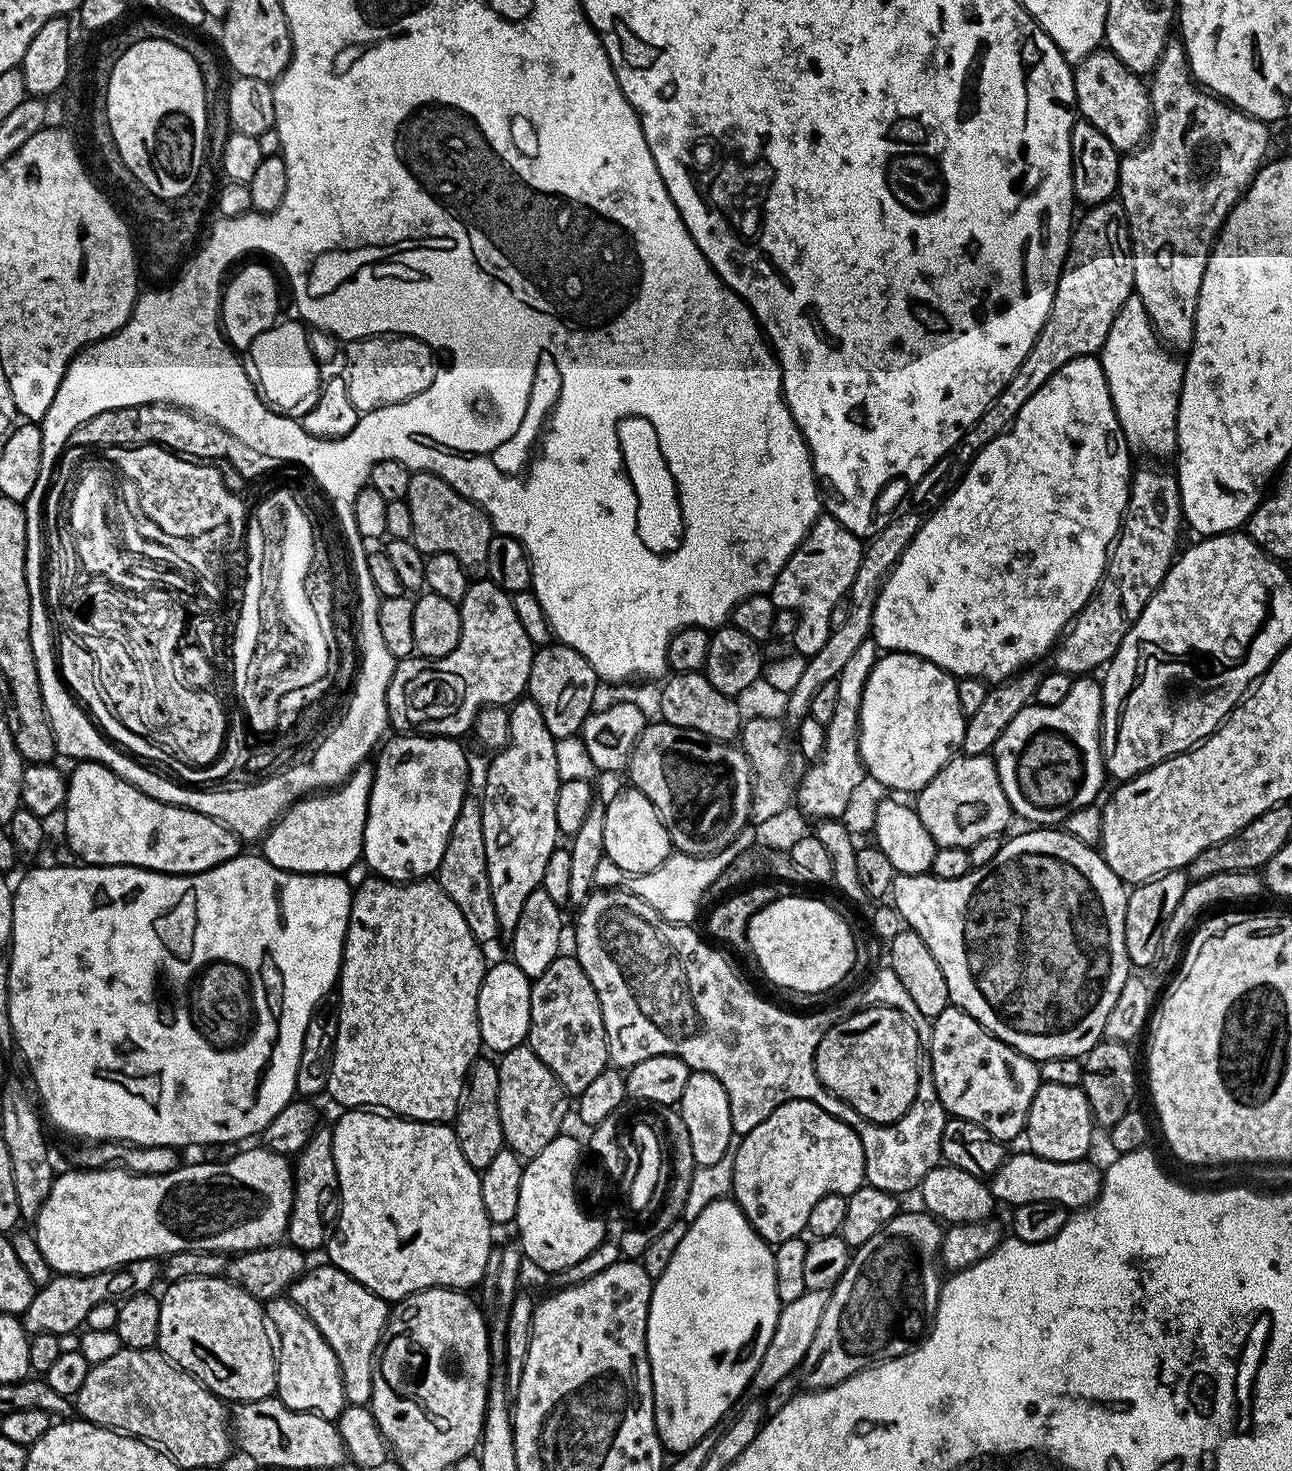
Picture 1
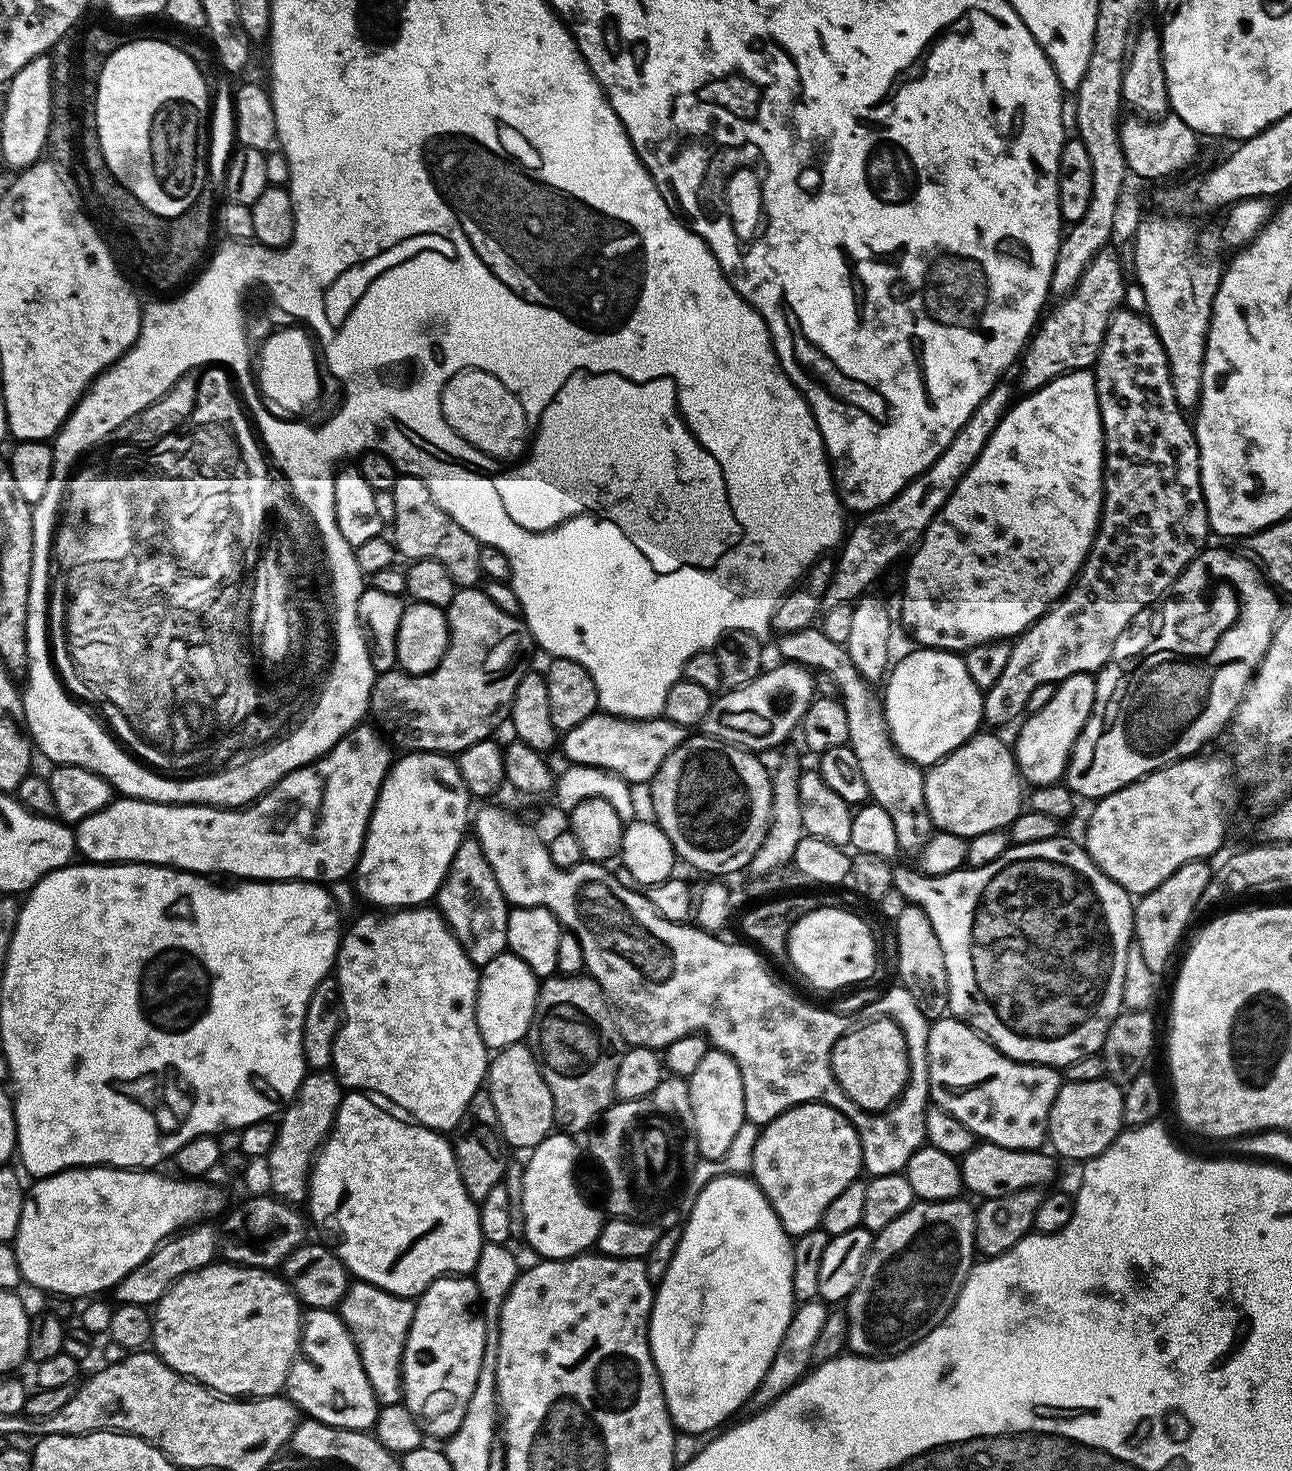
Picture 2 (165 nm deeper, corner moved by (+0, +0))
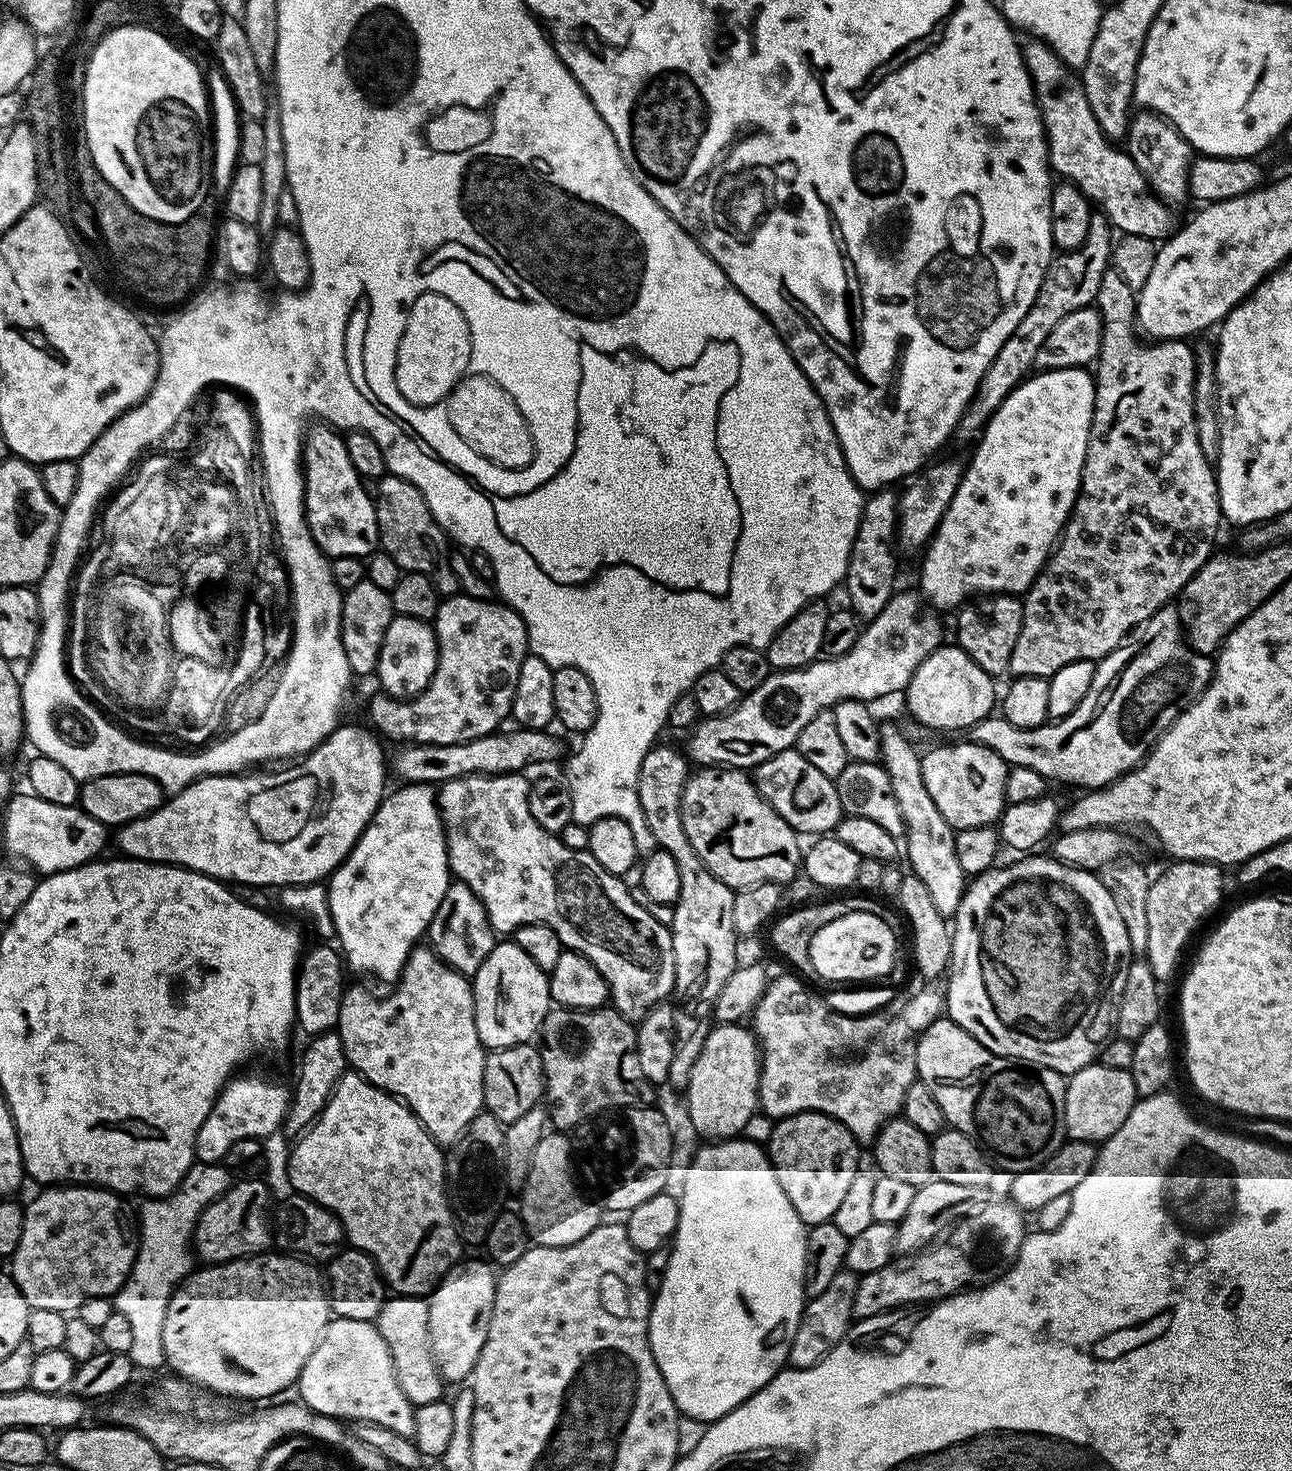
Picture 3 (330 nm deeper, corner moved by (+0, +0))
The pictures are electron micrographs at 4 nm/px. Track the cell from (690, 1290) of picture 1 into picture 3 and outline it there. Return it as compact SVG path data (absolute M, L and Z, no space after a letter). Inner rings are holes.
M724 1138L719 1142L708 1142L697 1147L696 1156L686 1170L686 1186L680 1199L680 1217L676 1234L671 1241L670 1262L664 1271L662 1286L654 1294L648 1313L648 1341L654 1354L654 1362L670 1390L670 1398L674 1398L676 1411L692 1420L711 1422L720 1420L730 1410L734 1410L743 1400L750 1399L759 1388L764 1388L773 1380L776 1373L788 1364L790 1342L794 1338L794 1330L798 1330L800 1316L804 1313L806 1297L804 1295L804 1271L806 1270L806 1238L808 1228L798 1218L798 1210L790 1206L790 1198L786 1198L786 1190L782 1190L782 1182L778 1182L778 1174L773 1168L771 1159L759 1143L745 1138Z

